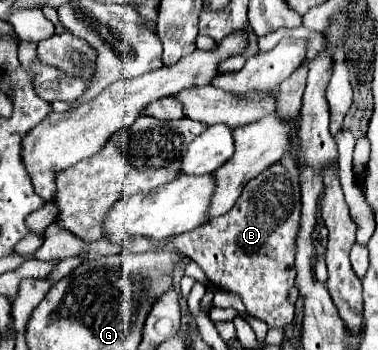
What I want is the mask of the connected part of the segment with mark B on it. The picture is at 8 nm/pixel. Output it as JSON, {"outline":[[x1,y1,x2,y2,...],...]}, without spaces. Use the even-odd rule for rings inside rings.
{"outline":[[274,163,250,183,238,197,238,203,214,221,172,239,180,255,190,257,202,267,206,279,216,289,240,295,250,315,268,323,268,327,288,325,294,319,294,307,288,303,288,291,294,287,294,237,300,217,300,179,298,171]]}

